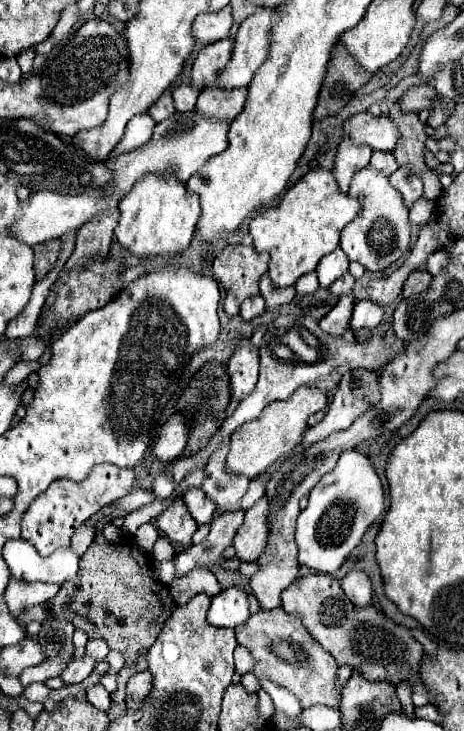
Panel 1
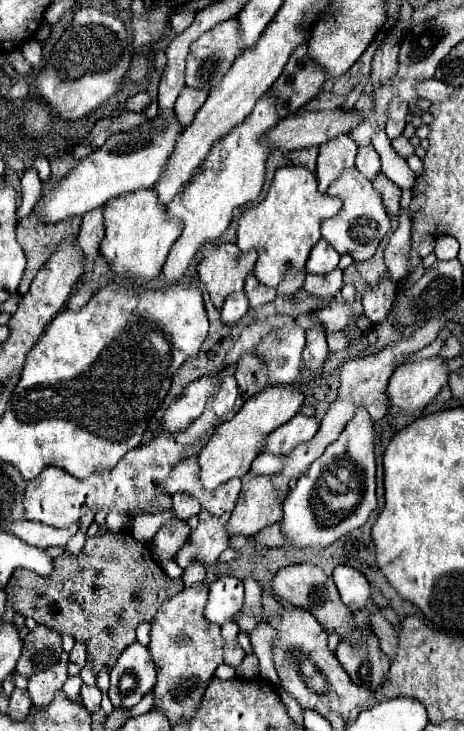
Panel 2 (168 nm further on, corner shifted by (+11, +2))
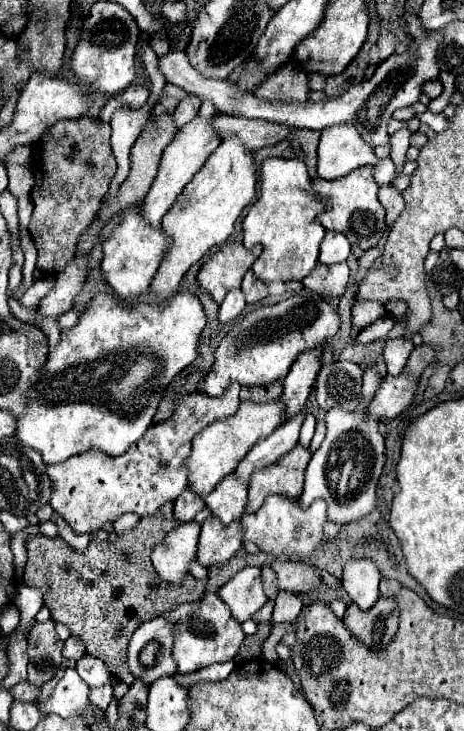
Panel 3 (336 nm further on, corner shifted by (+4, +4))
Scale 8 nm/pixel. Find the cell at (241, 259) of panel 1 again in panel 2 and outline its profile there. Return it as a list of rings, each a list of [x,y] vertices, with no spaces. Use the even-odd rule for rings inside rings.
[[[223,243],[213,253],[203,257],[197,265],[199,281],[211,295],[211,301],[221,309],[225,297],[235,291],[243,291],[245,277],[253,271],[257,261],[255,251],[239,251],[235,243]]]

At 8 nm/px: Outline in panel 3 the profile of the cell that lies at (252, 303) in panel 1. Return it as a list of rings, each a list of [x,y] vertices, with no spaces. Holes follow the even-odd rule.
[[[232,289],[220,305],[218,319],[220,319],[220,323],[230,323],[236,317],[240,317],[244,313],[244,309],[246,309],[246,299],[244,299],[242,289]]]

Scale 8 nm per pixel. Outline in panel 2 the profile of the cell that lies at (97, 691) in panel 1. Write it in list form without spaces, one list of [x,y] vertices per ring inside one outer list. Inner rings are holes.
[[[83,685],[81,687],[81,701],[83,701],[83,705],[93,713],[93,711],[97,711],[99,709],[99,705],[101,705],[101,689],[99,687],[89,687],[89,685]]]

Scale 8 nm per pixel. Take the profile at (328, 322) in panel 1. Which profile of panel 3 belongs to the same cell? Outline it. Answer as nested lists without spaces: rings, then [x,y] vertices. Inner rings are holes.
[[[322,347],[300,353],[296,357],[296,361],[292,363],[292,367],[284,379],[284,391],[280,397],[286,403],[288,419],[302,411],[302,407],[310,395],[310,389],[316,383],[320,369],[322,369]]]

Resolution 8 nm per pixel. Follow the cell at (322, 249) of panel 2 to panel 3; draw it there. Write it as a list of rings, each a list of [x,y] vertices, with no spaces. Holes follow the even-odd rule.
[[[326,231],[326,237],[320,245],[320,257],[318,261],[322,265],[334,265],[334,263],[342,263],[346,261],[346,257],[350,255],[350,243],[344,235],[336,233],[336,231]]]

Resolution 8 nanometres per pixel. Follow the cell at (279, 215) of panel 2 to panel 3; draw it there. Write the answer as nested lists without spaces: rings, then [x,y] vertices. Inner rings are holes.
[[[266,159],[262,165],[262,191],[260,191],[260,199],[248,209],[248,215],[244,217],[244,247],[254,247],[256,243],[260,243],[264,247],[262,255],[256,259],[256,263],[252,265],[254,275],[264,281],[302,281],[318,263],[318,247],[324,239],[324,227],[320,227],[320,223],[316,221],[316,217],[328,207],[326,201],[318,199],[316,193],[312,193],[312,179],[308,175],[308,169],[302,161],[298,159]]]

